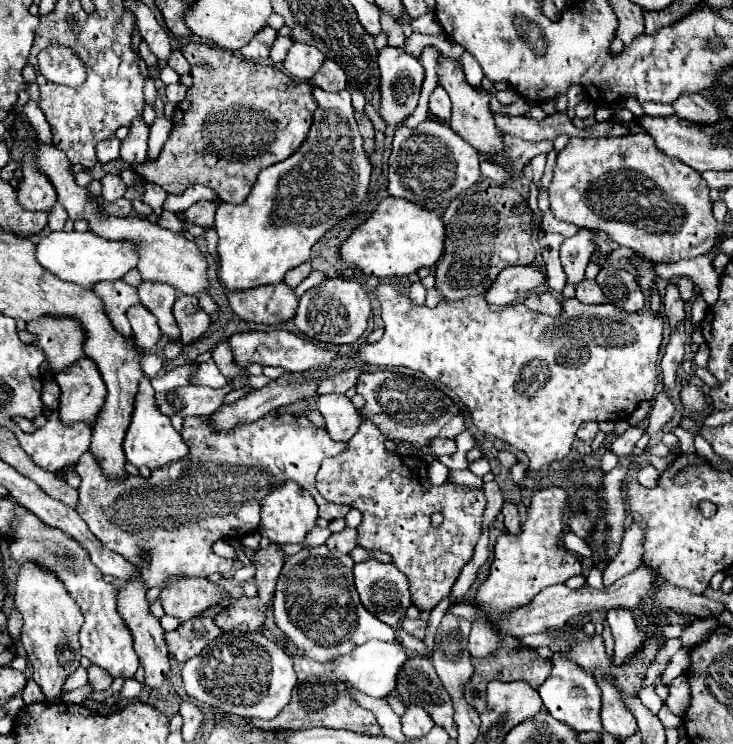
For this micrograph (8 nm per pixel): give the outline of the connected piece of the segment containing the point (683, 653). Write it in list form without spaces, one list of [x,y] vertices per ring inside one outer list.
[[[680,649],[680,651],[670,659],[670,665],[666,667],[666,671],[664,671],[662,677],[660,677],[660,683],[668,687],[678,675],[682,675],[682,673],[688,671],[688,665],[690,665],[688,649]]]

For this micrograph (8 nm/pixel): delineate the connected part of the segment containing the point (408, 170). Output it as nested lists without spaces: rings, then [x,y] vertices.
[[[426,119],[418,127],[398,127],[394,149],[388,159],[388,193],[420,207],[446,207],[454,197],[474,185],[480,177],[476,149],[456,135],[448,125]]]

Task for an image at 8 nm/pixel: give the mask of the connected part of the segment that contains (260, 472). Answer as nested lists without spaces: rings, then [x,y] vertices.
[[[268,413],[256,423],[246,423],[236,427],[236,431],[212,431],[212,423],[208,423],[206,417],[186,417],[182,433],[184,441],[190,447],[186,459],[172,461],[152,471],[150,477],[124,473],[124,483],[112,483],[112,479],[108,479],[104,471],[100,471],[100,463],[96,463],[90,451],[86,451],[74,467],[74,471],[82,479],[78,487],[80,497],[76,505],[78,515],[86,521],[92,535],[100,539],[100,543],[104,543],[104,547],[126,557],[136,567],[140,567],[142,579],[148,589],[160,589],[160,591],[166,589],[170,577],[180,577],[180,575],[208,577],[212,573],[220,575],[228,573],[234,567],[234,563],[226,563],[226,559],[214,557],[212,543],[226,537],[240,539],[256,531],[260,527],[260,501],[272,487],[284,481],[296,481],[300,487],[310,491],[310,495],[320,507],[320,517],[328,521],[342,519],[350,511],[350,507],[346,505],[328,503],[314,487],[322,459],[342,453],[346,449],[346,443],[336,443],[324,427],[316,427],[302,415],[282,417]]]

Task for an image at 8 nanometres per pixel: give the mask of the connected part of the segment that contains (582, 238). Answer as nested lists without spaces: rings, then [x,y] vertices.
[[[578,229],[578,233],[570,239],[566,239],[560,247],[560,261],[566,271],[566,283],[578,285],[584,281],[584,269],[590,263],[590,257],[596,249],[596,235],[598,231],[584,231]]]

